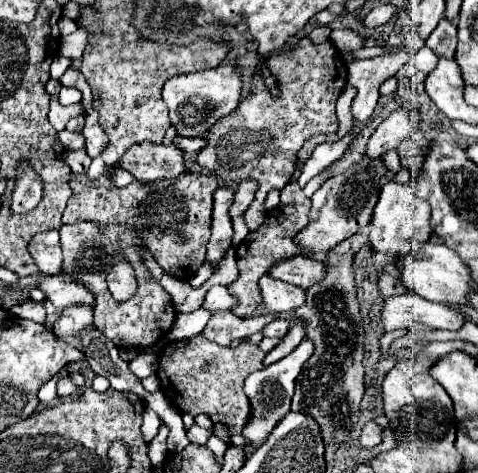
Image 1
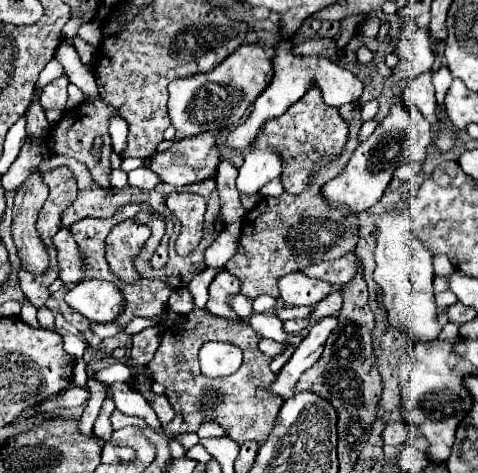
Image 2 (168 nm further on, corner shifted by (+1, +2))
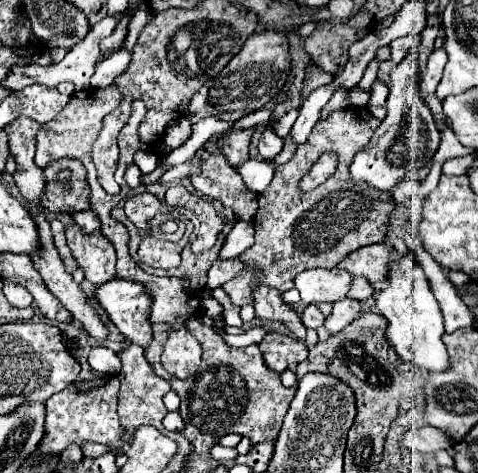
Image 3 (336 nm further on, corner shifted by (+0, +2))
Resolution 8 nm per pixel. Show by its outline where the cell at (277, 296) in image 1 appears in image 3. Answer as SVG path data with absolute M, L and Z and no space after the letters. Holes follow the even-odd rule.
M306 270L296 276L296 288L300 290L304 304L338 302L350 292L352 276L346 270Z

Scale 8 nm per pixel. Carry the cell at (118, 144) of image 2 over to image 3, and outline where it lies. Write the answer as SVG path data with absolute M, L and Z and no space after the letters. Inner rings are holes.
M138 152L136 154L136 166L142 170L142 174L150 174L156 170L158 166L158 158L154 154L146 154L146 152Z

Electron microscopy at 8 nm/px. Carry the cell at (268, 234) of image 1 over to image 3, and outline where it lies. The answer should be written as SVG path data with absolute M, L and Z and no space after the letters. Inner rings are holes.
M350 106L348 110L332 112L314 126L310 138L296 148L292 160L274 168L270 186L258 194L260 208L254 218L256 242L240 256L248 270L222 284L222 290L236 306L252 304L252 290L260 282L286 292L294 288L294 278L302 270L334 268L346 254L386 238L388 218L394 210L392 194L374 190L366 186L366 182L354 182L350 178L352 158L358 150L362 150L362 146L366 146L366 142L370 142L378 126L380 120L374 118L364 106ZM324 152L334 152L338 156L334 174L310 192L300 190L300 180Z

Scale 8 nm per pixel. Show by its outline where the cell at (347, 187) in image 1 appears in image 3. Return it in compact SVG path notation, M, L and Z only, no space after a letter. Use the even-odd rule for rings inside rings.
M410 52L390 74L390 96L386 102L388 114L382 120L380 128L374 132L374 138L368 142L368 146L356 154L350 174L354 180L364 180L368 186L378 190L390 190L400 178L404 178L408 172L416 172L422 166L426 166L440 144L440 134L436 128L434 118L422 118L424 114L424 100L420 96L418 86L418 64L414 52Z

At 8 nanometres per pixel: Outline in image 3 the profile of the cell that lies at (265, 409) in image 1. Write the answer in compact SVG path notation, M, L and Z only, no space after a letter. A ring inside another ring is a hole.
M344 298L344 300L338 300L334 304L334 310L332 314L328 316L328 320L324 322L324 328L328 328L332 334L340 332L342 328L346 328L360 312L362 312L362 302L360 300L352 300L352 298Z

